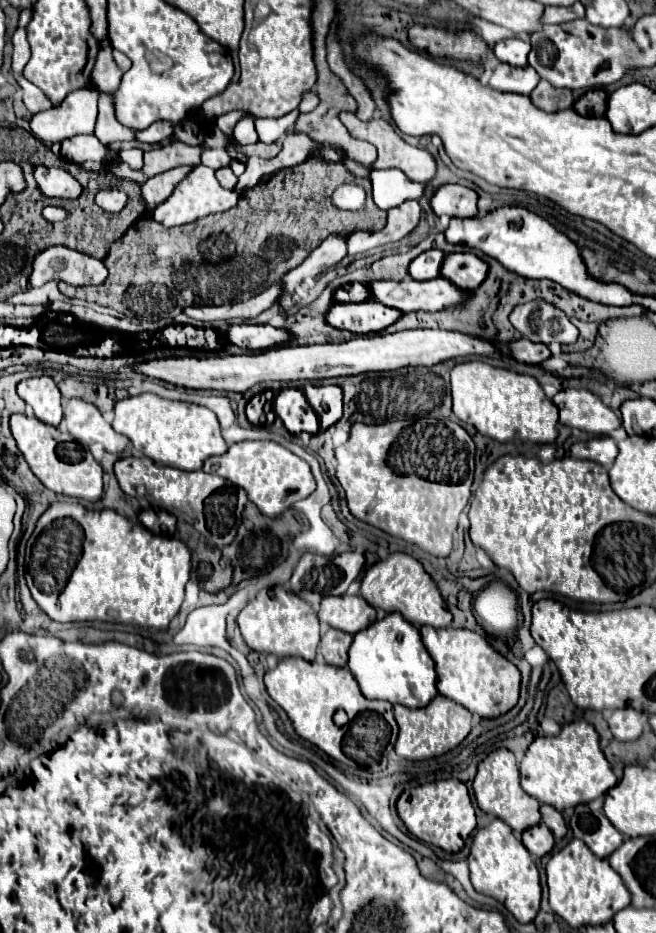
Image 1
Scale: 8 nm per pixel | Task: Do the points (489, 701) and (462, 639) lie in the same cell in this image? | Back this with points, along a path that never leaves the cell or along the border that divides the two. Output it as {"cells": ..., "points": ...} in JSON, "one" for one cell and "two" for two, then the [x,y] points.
{"cells":"one","points":[[473,690]]}

